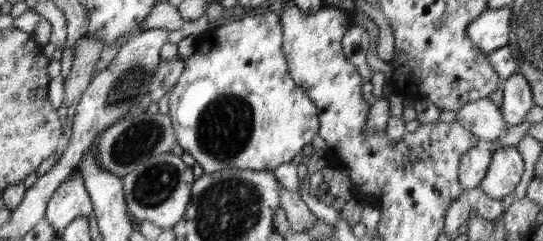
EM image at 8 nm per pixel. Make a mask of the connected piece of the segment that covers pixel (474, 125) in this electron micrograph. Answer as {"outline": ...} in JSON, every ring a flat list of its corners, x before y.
{"outline":[[489,97,469,102,457,111,457,119,463,128,482,142,501,138,508,131,502,110]]}

